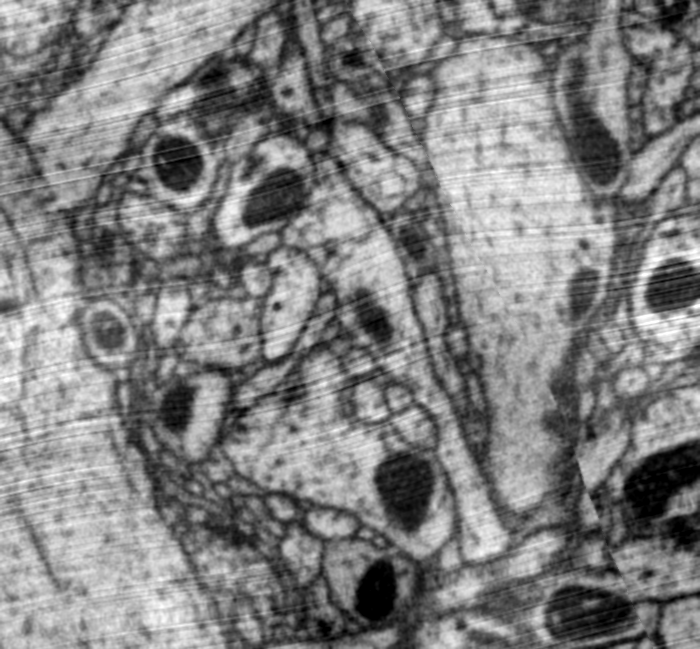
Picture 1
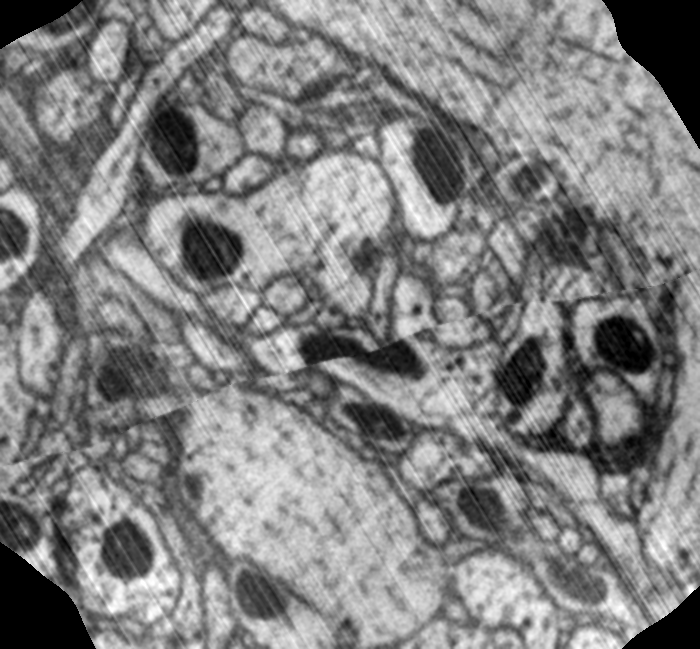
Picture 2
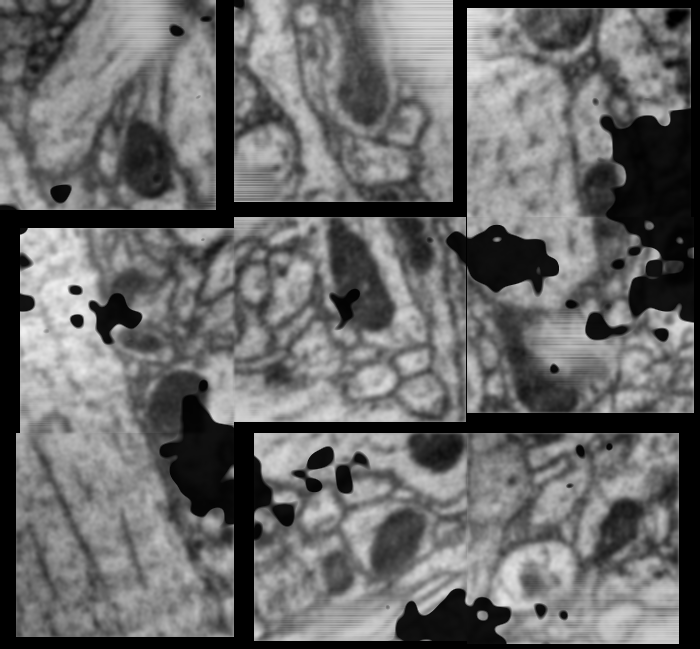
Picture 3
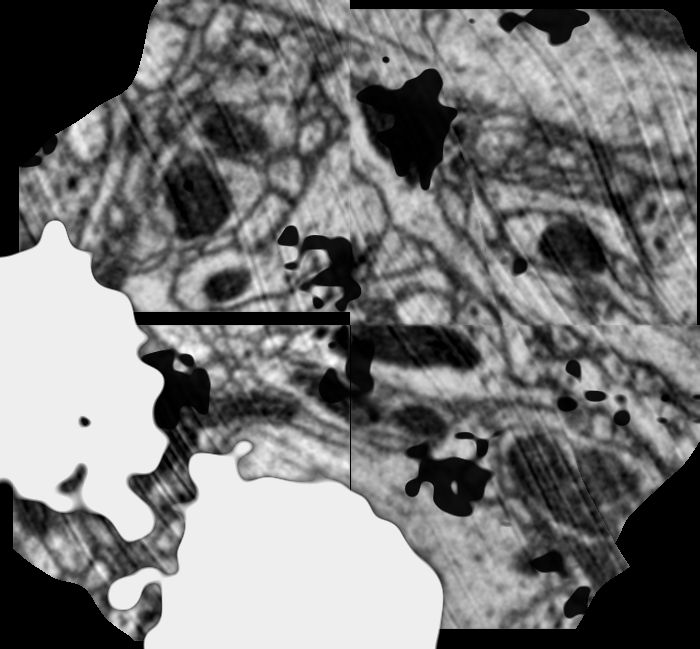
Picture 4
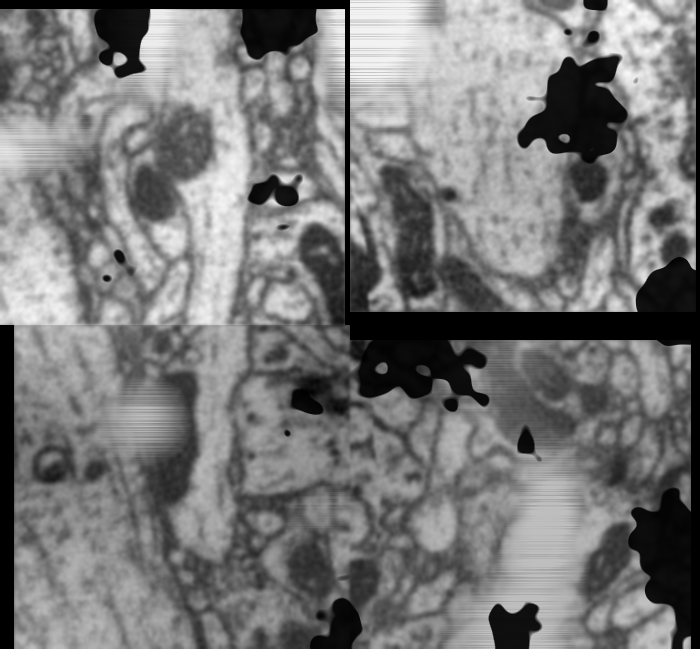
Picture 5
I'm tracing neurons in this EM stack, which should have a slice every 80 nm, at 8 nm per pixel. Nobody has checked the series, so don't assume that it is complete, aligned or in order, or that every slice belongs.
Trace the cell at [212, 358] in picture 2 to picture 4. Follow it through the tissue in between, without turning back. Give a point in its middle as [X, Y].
[146, 290]

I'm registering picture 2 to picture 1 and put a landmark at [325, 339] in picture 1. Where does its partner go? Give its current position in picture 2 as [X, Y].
[364, 317]

